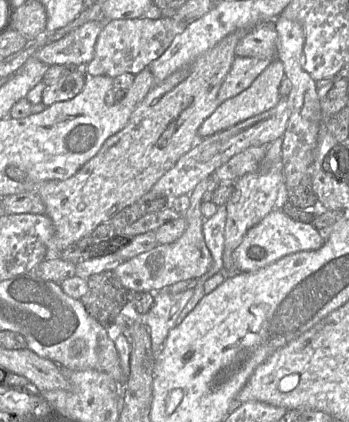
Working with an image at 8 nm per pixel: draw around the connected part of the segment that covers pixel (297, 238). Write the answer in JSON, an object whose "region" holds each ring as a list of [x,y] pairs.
{"region":[[[275,208],[247,231],[241,244],[233,252],[234,267],[237,272],[255,272],[289,254],[318,250],[324,242],[324,238],[312,224],[295,221],[281,209]]]}

